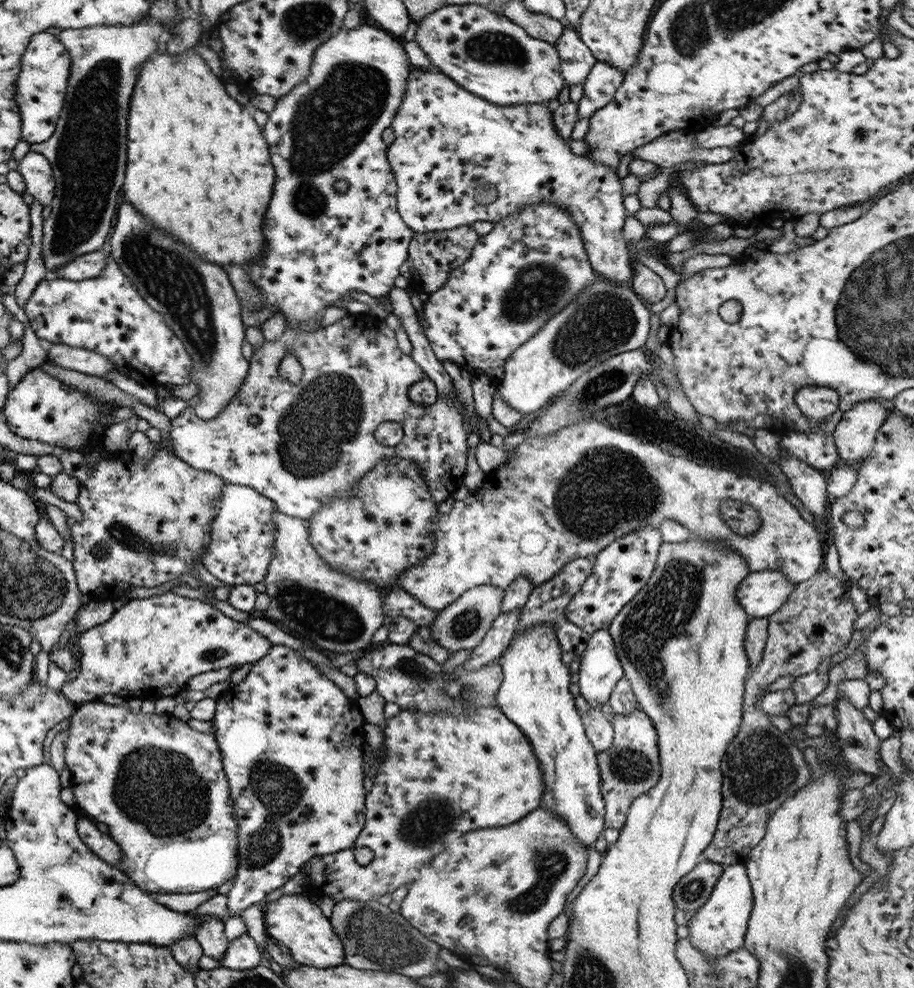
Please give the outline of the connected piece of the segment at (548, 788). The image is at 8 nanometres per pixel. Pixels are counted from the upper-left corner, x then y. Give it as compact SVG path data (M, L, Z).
M537 623L523 629L510 640L508 648L498 656L497 663L502 670L502 681L496 692L496 706L525 736L539 764L544 782L540 807L546 808L546 811L553 813L558 819L563 819L578 843L587 848L598 836L601 836L601 832L605 829L597 753L593 751L585 735L580 719L581 714L577 711L574 698L569 693L570 672L568 666L561 661L559 641L554 628L545 623Z

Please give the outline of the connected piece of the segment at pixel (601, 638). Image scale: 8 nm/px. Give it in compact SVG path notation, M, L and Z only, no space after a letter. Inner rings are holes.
M607 629L589 635L580 655L578 688L579 696L585 698L592 709L608 701L611 689L622 677L622 666Z

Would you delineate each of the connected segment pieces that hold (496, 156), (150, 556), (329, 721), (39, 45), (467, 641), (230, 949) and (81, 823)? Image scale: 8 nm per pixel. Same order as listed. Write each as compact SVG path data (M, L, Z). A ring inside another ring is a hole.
M411 66L406 78L405 90L400 99L401 104L397 107L390 122L394 139L386 148L386 159L396 182L396 209L400 214L401 220L407 225L407 228L410 228L412 232L445 231L463 225L471 225L476 220L494 223L510 214L521 212L522 208L530 204L539 204L540 202L554 204L561 210L568 212L571 220L580 229L580 237L584 244L584 250L593 271L603 276L603 279L617 284L617 286L629 286L629 282L633 278L633 266L631 266L631 260L628 256L629 249L627 249L627 244L625 244L624 236L622 235L622 226L627 214L625 214L626 210L622 203L621 181L615 173L616 168L611 168L593 159L588 159L585 155L571 153L567 141L556 131L552 121L552 111L547 108L546 104L497 106L467 92L454 80L451 80L448 76L445 76L431 66L425 69Z
M97 438L91 441L90 450L95 458L90 468L83 462L83 452L65 447L55 450L55 458L59 459L62 471L76 478L80 486L75 503L82 512L83 520L81 524L70 526L70 537L75 543L79 540L79 546L72 549L72 569L82 596L78 612L93 600L113 601L130 586L151 588L167 581L199 582L194 566L200 563L202 549L210 539L209 523L216 515L214 498L220 494L224 480L219 475L191 468L163 443L156 444L155 453L144 466L137 461L137 452L130 451L127 446L125 450L105 452L105 444Z
M271 645L267 654L256 660L254 663L251 663L251 668L249 668L248 673L245 675L245 678L241 680L238 684L227 686L227 688L222 692L222 694L215 700L215 710L214 717L212 718L212 730L211 734L215 738L217 742L217 747L220 753L220 760L222 769L224 770L224 776L226 777L226 781L229 784L229 799L231 800L231 804L234 810L234 815L236 816L236 837L237 837L237 870L235 871L233 877L233 883L231 884L231 888L229 888L228 892L224 895L226 896L227 902L227 910L229 911L230 917L233 913L240 913L247 906L251 906L251 904L255 904L255 902L260 902L269 892L275 890L275 888L279 888L282 884L285 884L286 880L289 880L295 873L300 872L299 868L303 867L307 861L309 861L312 857L321 856L325 854L332 854L333 852L339 852L340 850L345 850L349 848L353 841L359 836L361 829L363 828L365 822L364 815L364 799L365 799L365 788L363 788L363 772L361 771L361 766L363 766L363 760L361 758L361 754L363 751L364 741L364 731L363 725L366 724L360 710L357 707L356 699L350 699L348 696L344 695L344 692L339 688L332 680L329 680L311 661L305 659L305 657L301 656L298 652L294 651L292 648L289 648L287 645Z
M40 31L29 38L21 55L20 71L15 80L15 102L21 119L21 138L29 144L46 141L52 134L61 112L67 81L71 77L71 60L55 35Z
M479 585L462 592L451 604L436 611L436 617L429 626L431 640L436 643L437 648L445 648L449 655L457 650L475 648L500 613L503 595L503 590L491 585Z
M247 933L240 934L235 940L228 942L221 962L221 966L229 970L247 970L259 964L260 950Z
M78 813L76 829L79 838L85 843L94 854L111 867L117 867L121 863L119 853L121 849L116 842L107 834L97 830L94 822L84 818Z

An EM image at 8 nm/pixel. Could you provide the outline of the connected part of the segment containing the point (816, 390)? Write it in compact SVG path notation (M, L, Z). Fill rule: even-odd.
M803 387L794 396L798 409L811 424L829 418L838 408L838 395L826 387Z

